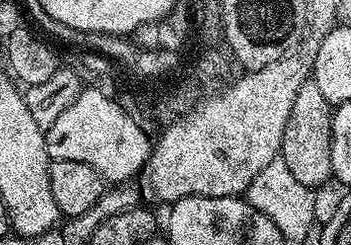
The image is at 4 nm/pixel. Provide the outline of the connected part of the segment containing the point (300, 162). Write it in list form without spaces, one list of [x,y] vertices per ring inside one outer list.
[[[313,78],[304,82],[296,93],[296,102],[292,102],[292,114],[288,114],[288,126],[284,126],[284,138],[280,153],[284,165],[291,170],[293,177],[310,189],[317,189],[331,179],[330,170],[330,118],[332,105],[320,86],[316,86]]]

